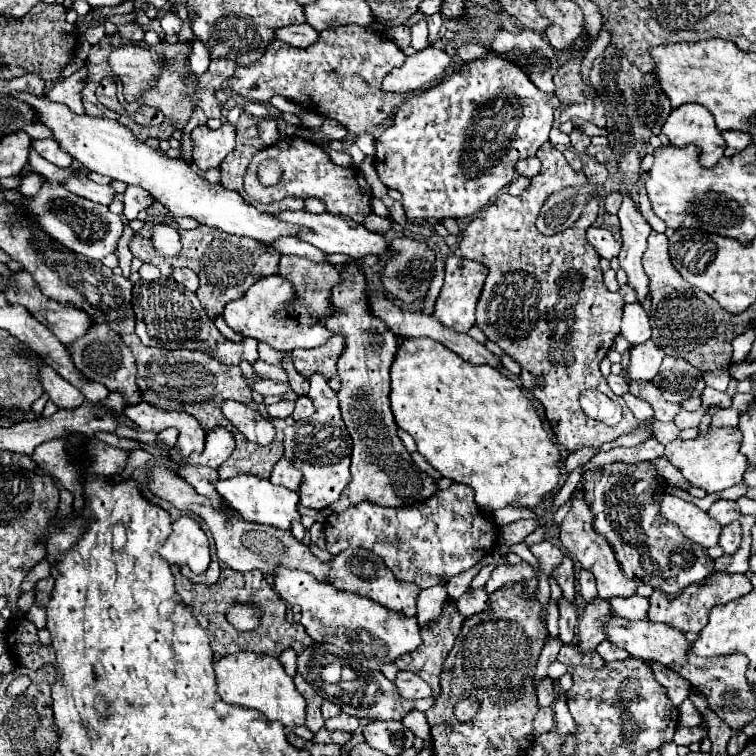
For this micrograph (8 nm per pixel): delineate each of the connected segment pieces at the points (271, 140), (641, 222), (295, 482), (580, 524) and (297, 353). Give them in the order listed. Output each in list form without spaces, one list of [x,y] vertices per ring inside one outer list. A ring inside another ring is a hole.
[[[261,120],[261,122],[259,122],[259,136],[261,136],[261,140],[263,140],[267,146],[275,144],[275,140],[279,138],[275,120]]]
[[[621,184],[621,194],[623,194],[623,204],[621,204],[621,210],[619,210],[617,216],[621,220],[623,248],[621,248],[621,254],[619,254],[619,262],[621,262],[621,268],[629,276],[629,284],[637,290],[639,302],[643,302],[645,296],[649,294],[649,284],[647,284],[649,278],[643,272],[641,256],[647,248],[647,238],[651,234],[651,226],[641,216],[637,204],[629,196],[627,184]]]
[[[281,458],[277,462],[277,466],[273,468],[273,474],[271,474],[269,480],[273,484],[281,484],[281,486],[297,492],[299,486],[301,486],[301,478],[303,478],[303,474],[299,474],[299,470],[287,458]]]
[[[575,492],[571,496],[571,502],[573,502],[573,508],[571,512],[565,516],[563,524],[561,524],[561,544],[567,552],[571,552],[579,564],[585,568],[585,570],[591,570],[597,578],[597,594],[599,598],[615,598],[615,596],[621,596],[621,598],[629,598],[629,596],[635,596],[637,594],[637,584],[631,582],[629,578],[625,578],[625,574],[619,570],[619,562],[615,562],[615,554],[611,550],[611,546],[607,546],[607,540],[595,532],[593,528],[593,514],[589,510],[589,506],[585,504],[583,500],[583,492]]]
[[[337,334],[319,348],[293,350],[295,370],[303,378],[311,378],[311,374],[323,374],[327,380],[331,380],[337,374],[337,358],[343,354],[343,346],[343,336]]]

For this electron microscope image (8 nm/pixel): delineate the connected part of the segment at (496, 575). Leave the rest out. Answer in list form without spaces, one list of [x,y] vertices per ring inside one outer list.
[[[525,562],[515,565],[500,565],[493,570],[489,582],[485,584],[485,590],[493,592],[493,590],[497,590],[507,583],[519,582],[523,578],[533,578],[533,576],[535,576],[535,570],[531,570],[531,566],[525,564]]]

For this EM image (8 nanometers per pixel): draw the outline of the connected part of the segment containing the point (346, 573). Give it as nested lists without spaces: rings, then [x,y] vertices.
[[[347,548],[343,552],[339,552],[337,556],[333,556],[329,562],[329,576],[327,580],[337,588],[337,590],[345,590],[345,592],[353,592],[359,594],[363,598],[375,600],[381,606],[405,614],[405,616],[415,616],[415,600],[417,594],[421,592],[415,584],[409,582],[399,582],[391,570],[385,566],[383,558],[379,558],[377,554],[371,554],[371,550],[363,550],[363,548]]]

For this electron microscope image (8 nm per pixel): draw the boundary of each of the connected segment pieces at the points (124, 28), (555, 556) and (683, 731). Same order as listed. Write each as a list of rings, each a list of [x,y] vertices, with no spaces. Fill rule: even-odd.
[[[121,24],[119,26],[119,36],[129,38],[133,42],[141,42],[144,38],[144,31],[137,24]]]
[[[539,542],[539,544],[531,546],[531,552],[537,556],[537,560],[539,560],[539,570],[541,570],[547,578],[551,578],[555,566],[559,566],[559,564],[563,562],[563,552],[561,552],[557,546],[553,546],[551,542]]]
[[[695,726],[695,728],[677,728],[675,732],[675,738],[673,742],[677,746],[691,746],[691,744],[701,744],[701,740],[707,736],[707,732],[701,728],[701,726]]]

